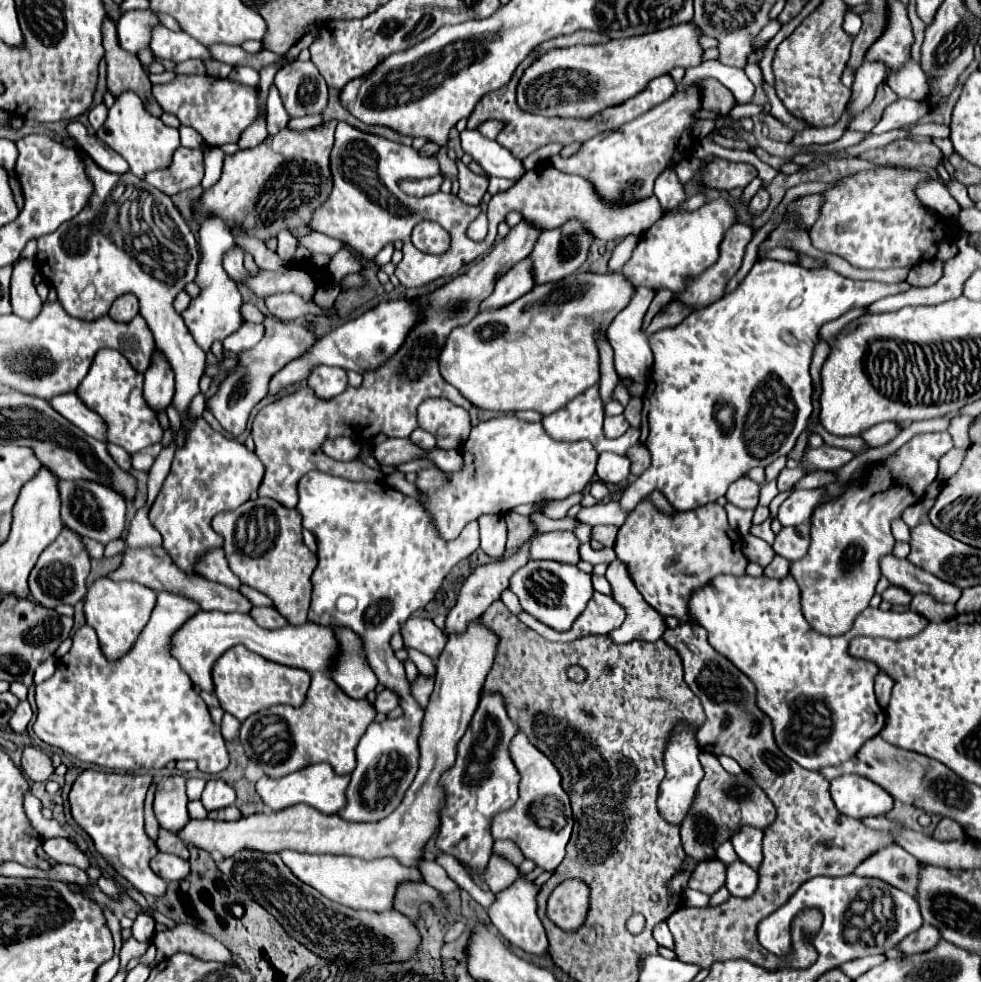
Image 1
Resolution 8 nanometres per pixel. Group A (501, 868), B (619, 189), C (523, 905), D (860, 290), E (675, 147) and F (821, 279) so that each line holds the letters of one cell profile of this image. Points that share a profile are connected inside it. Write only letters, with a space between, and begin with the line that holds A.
A
B E
C
D F

